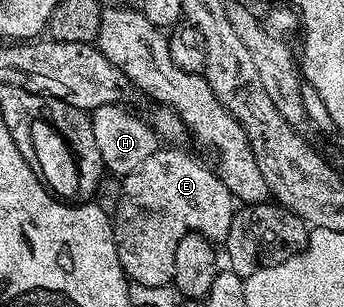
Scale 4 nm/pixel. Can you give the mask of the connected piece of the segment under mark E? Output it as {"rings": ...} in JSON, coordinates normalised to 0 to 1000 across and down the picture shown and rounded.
{"rings":[[[465,479],[398,557],[355,580],[346,671],[334,694],[328,681],[334,801],[352,870],[398,928],[494,932],[515,792],[544,759],[584,759],[619,792],[657,788],[683,710],[689,658],[634,560],[520,482],[532,479]]]}

